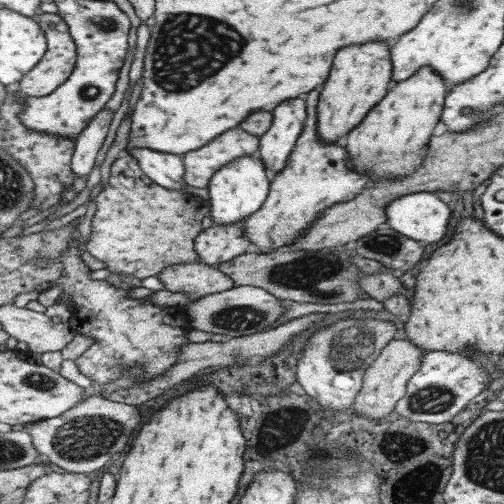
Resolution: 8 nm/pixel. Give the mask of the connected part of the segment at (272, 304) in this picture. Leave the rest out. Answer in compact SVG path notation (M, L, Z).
M236 286L221 292L201 296L199 300L183 305L191 329L237 338L269 331L285 314L283 299L256 286Z

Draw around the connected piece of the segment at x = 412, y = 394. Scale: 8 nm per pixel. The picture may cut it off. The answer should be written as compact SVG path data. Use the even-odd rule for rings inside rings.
M442 351L422 354L419 358L419 369L410 377L403 398L395 402L394 411L411 420L411 422L427 422L427 424L443 424L450 422L453 416L463 410L463 406L487 388L494 377L485 368L462 355ZM417 414L423 414L423 420L417 420Z

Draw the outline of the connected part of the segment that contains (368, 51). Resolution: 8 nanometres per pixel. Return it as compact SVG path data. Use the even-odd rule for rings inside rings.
M385 42L341 48L341 52L335 54L331 72L317 93L319 96L315 109L315 130L321 142L339 144L349 130L353 130L363 118L366 118L367 112L378 104L393 84L391 67L389 44Z

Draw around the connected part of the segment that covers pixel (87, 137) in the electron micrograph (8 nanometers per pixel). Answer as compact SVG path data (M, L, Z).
M103 108L75 136L73 140L74 149L70 156L70 168L75 177L83 178L91 172L94 165L93 160L95 160L101 144L103 144L112 114L113 112Z

